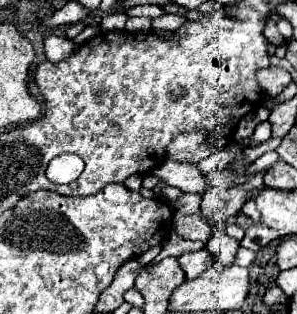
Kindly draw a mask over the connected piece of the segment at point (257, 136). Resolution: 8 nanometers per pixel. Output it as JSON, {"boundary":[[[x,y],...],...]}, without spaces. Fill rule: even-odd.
{"boundary":[[[260,122],[260,124],[256,126],[256,130],[254,130],[254,136],[252,136],[252,146],[266,142],[266,140],[270,138],[270,134],[272,134],[272,130],[270,130],[270,122]]]}

